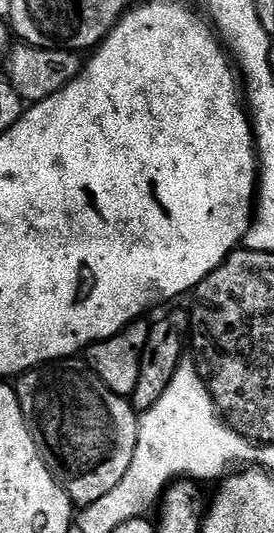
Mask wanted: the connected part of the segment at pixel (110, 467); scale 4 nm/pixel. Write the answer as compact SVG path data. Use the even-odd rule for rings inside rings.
M60 360L54 364L28 370L26 374L18 379L17 393L19 402L23 405L25 424L37 444L39 454L43 457L44 464L49 468L51 475L55 477L55 481L58 482L68 496L71 497L72 503L74 503L76 507L82 508L93 504L97 500L101 500L101 496L106 496L108 492L113 492L113 488L117 488L117 484L121 484L121 476L125 476L125 472L129 472L129 464L133 464L133 452L137 452L140 415L131 406L128 399L117 396L109 388L105 388L105 384L101 384L99 377L97 377L92 370L88 370L86 365L79 364L79 366L74 366L73 363L74 361L71 360Z

